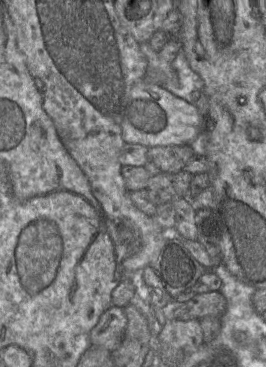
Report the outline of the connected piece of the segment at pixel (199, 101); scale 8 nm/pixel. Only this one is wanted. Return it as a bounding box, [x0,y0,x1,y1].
[140,42,209,119]

